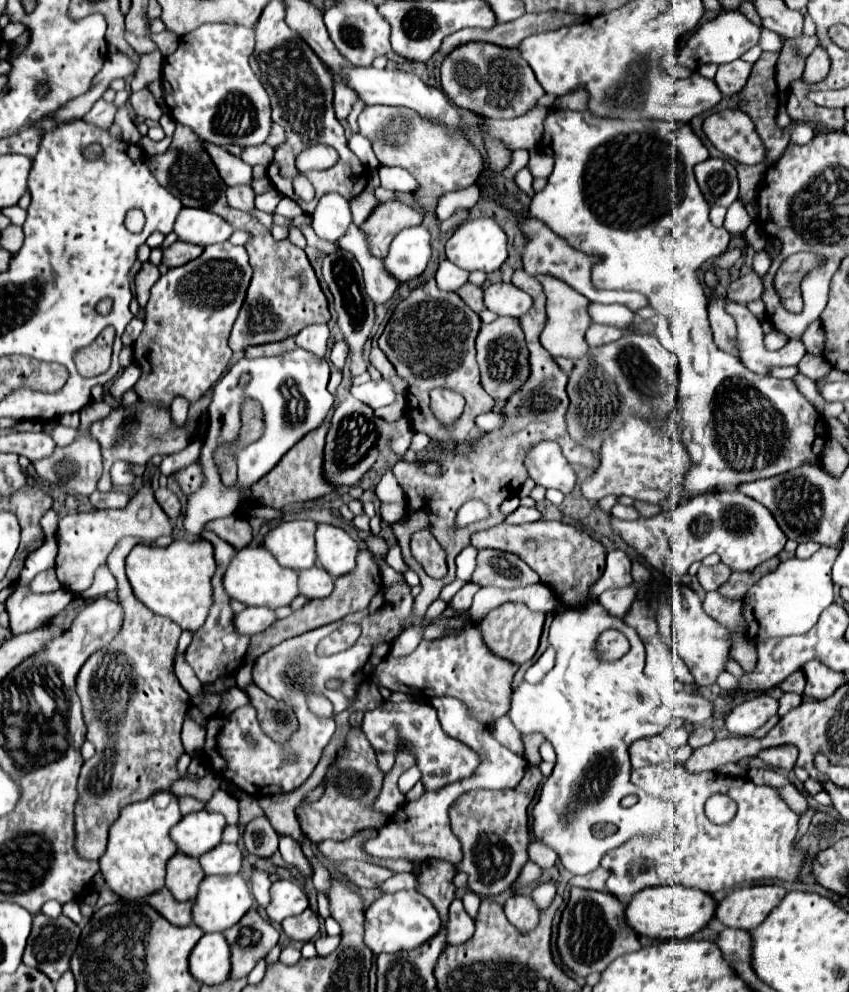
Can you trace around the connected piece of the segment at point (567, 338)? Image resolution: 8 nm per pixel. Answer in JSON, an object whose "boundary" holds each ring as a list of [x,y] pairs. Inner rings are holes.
{"boundary":[[[539,276],[539,282],[543,284],[545,296],[547,296],[547,324],[541,332],[541,344],[553,358],[581,358],[587,354],[589,344],[585,342],[585,332],[591,324],[591,316],[587,312],[589,300],[585,296],[579,296],[579,292],[567,288],[561,280],[555,280],[553,276]]]}

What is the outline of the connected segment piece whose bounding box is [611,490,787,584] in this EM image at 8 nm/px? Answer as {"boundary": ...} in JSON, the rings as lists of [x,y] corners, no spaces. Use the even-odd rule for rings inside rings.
{"boundary":[[[727,490],[695,496],[689,502],[679,504],[675,510],[665,510],[655,518],[639,518],[633,522],[613,518],[611,526],[651,567],[665,574],[673,584],[681,581],[681,576],[687,574],[693,562],[703,560],[707,554],[717,552],[721,562],[733,572],[751,572],[761,562],[777,556],[787,542],[767,508],[743,494]]]}

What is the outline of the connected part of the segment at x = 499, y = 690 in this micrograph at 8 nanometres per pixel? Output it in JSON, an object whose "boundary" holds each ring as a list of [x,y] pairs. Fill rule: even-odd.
{"boundary":[[[467,622],[455,634],[445,634],[443,638],[435,640],[423,640],[417,650],[407,656],[395,658],[387,654],[379,664],[379,670],[375,668],[371,680],[377,686],[381,684],[391,692],[405,692],[411,698],[455,696],[463,700],[479,720],[493,724],[497,718],[509,712],[511,682],[517,670],[517,664],[503,660],[485,646],[477,624]]]}

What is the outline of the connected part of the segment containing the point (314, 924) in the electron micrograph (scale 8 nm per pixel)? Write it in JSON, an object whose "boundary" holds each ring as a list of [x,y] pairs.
{"boundary":[[[307,908],[303,914],[299,916],[291,916],[287,920],[281,922],[285,934],[291,938],[291,940],[301,940],[301,942],[309,942],[317,930],[319,930],[319,920],[317,920],[317,914]]]}

